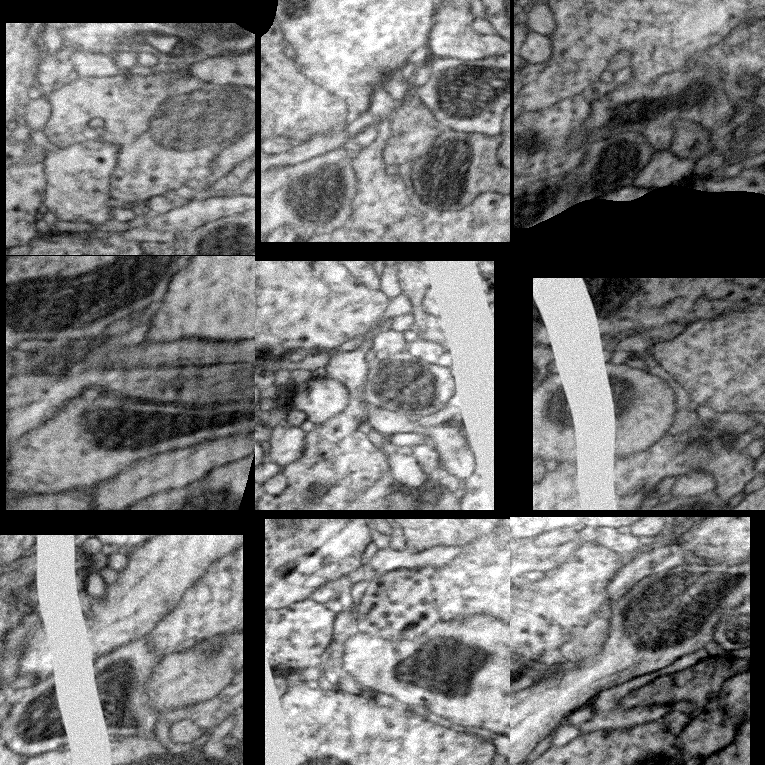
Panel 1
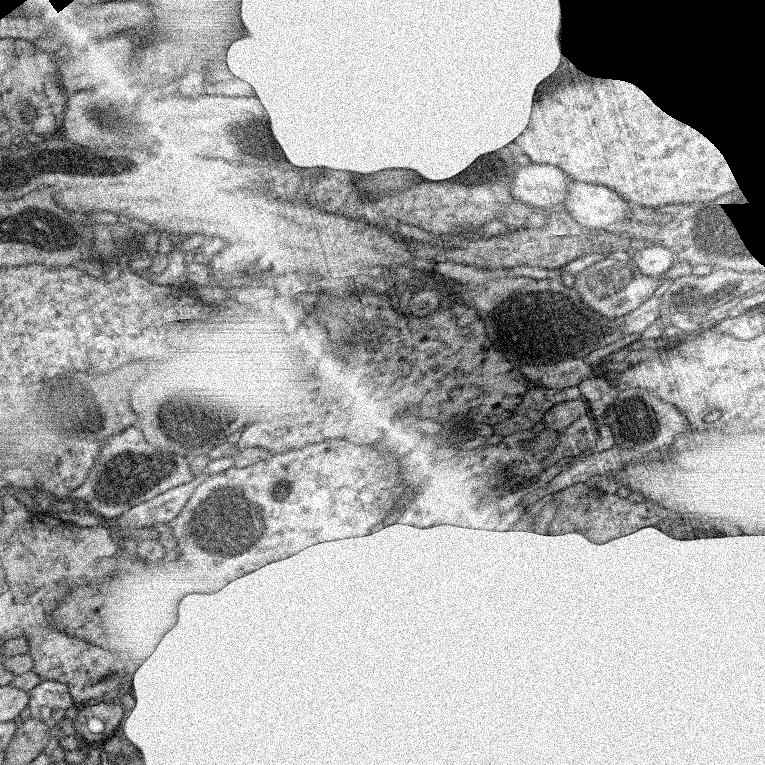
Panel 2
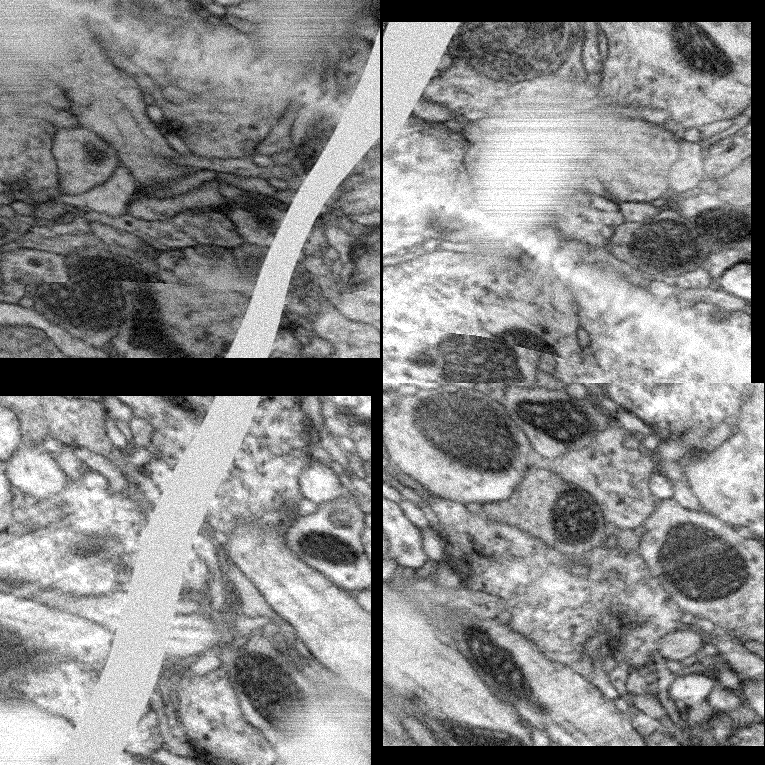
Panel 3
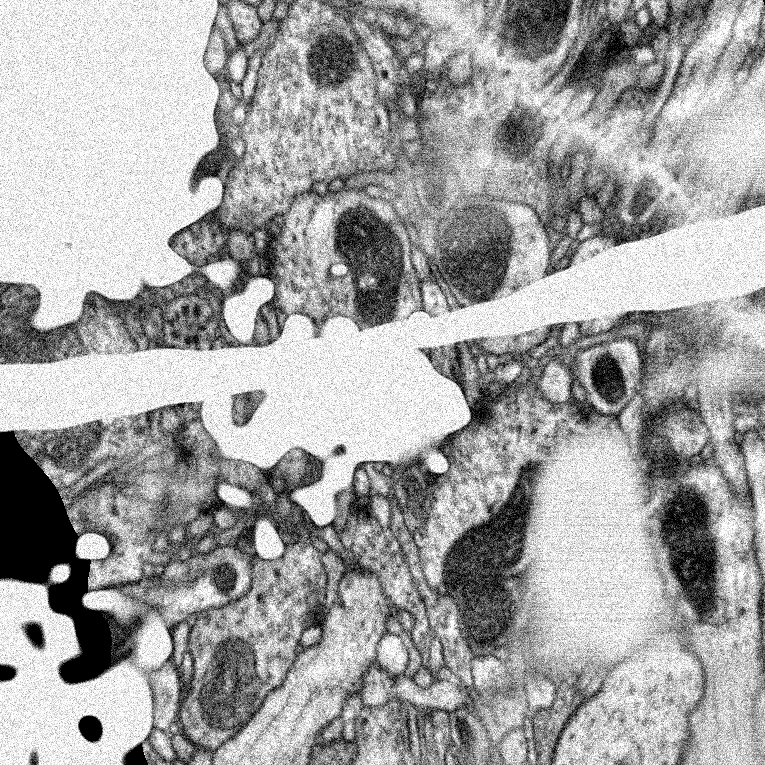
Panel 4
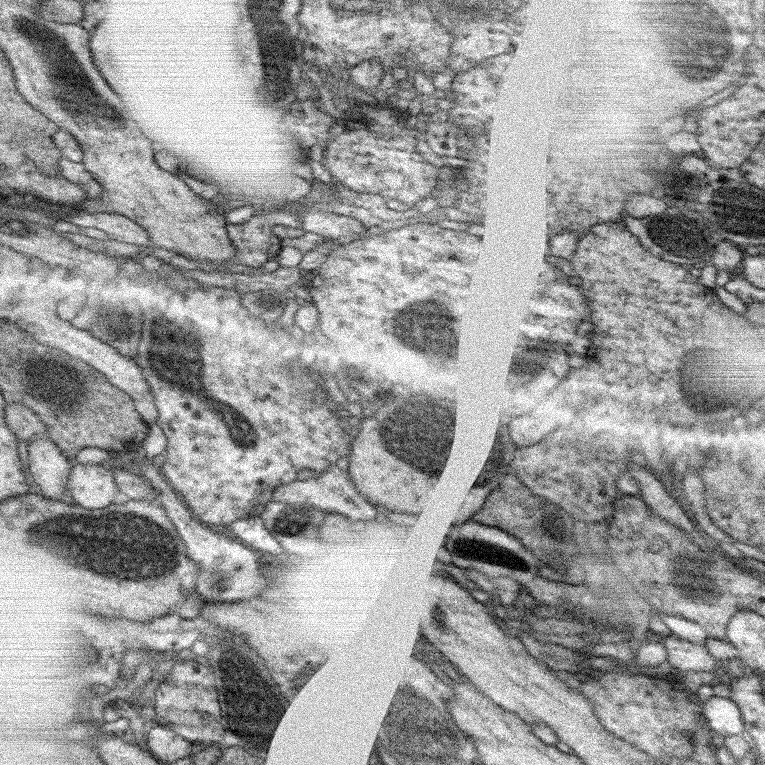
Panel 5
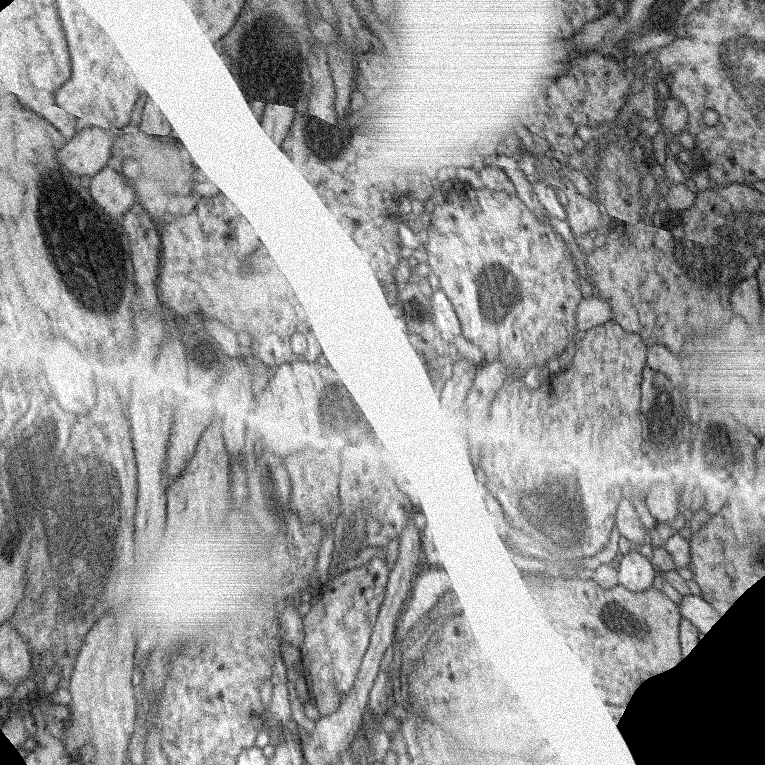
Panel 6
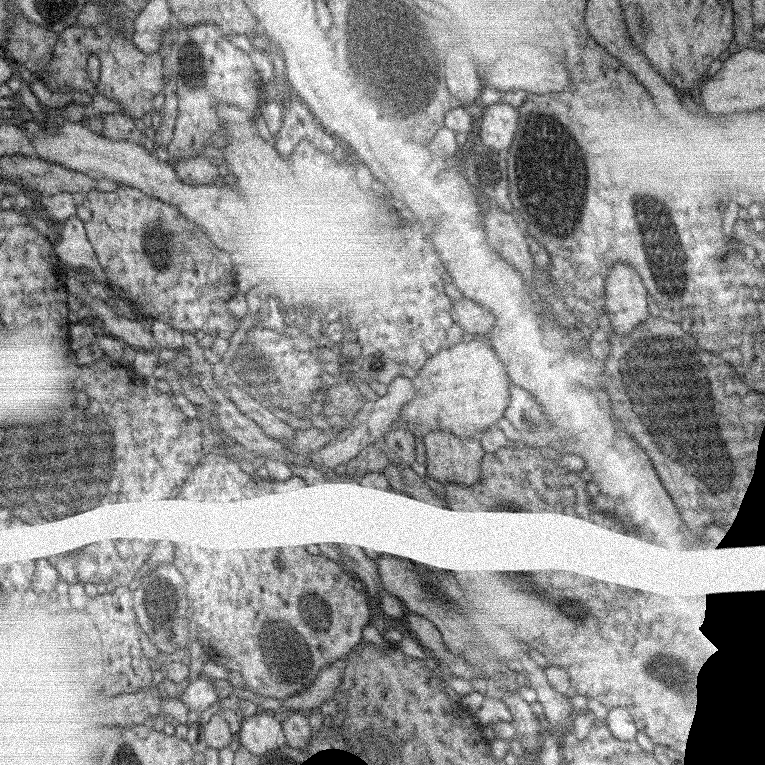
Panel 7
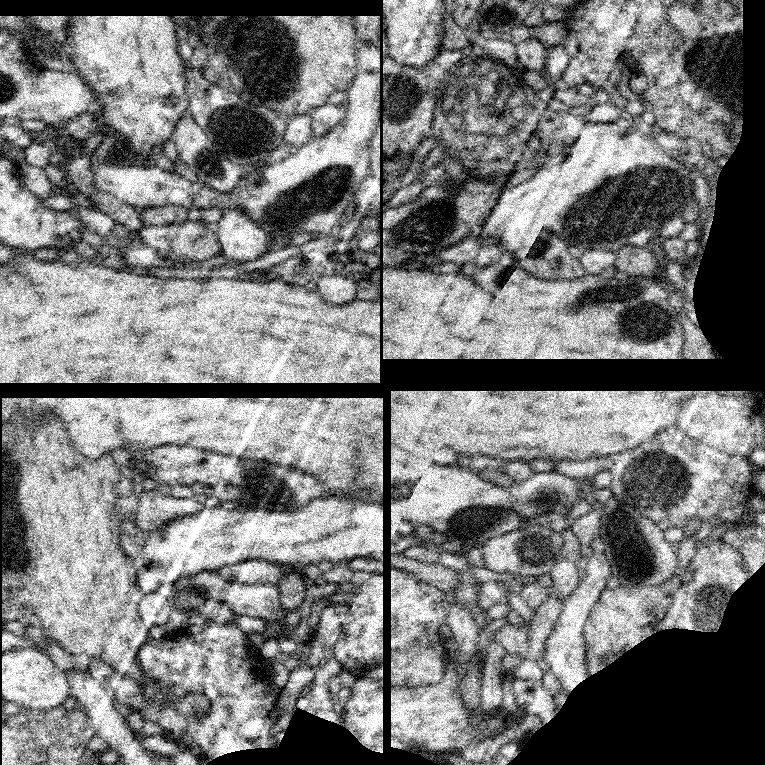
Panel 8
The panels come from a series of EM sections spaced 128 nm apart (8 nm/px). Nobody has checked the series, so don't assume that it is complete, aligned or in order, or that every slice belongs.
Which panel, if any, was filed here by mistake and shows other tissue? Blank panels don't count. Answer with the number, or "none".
8

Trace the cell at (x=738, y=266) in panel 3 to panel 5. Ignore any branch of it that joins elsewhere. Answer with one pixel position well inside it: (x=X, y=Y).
(x=763, y=272)

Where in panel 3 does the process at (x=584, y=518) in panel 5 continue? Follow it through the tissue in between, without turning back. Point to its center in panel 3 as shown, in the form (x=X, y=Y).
(x=616, y=478)

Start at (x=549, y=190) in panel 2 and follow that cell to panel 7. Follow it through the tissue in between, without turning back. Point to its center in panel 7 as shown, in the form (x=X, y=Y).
(x=499, y=128)

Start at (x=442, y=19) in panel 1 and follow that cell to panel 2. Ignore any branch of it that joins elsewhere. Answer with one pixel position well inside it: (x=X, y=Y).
(x=164, y=508)

